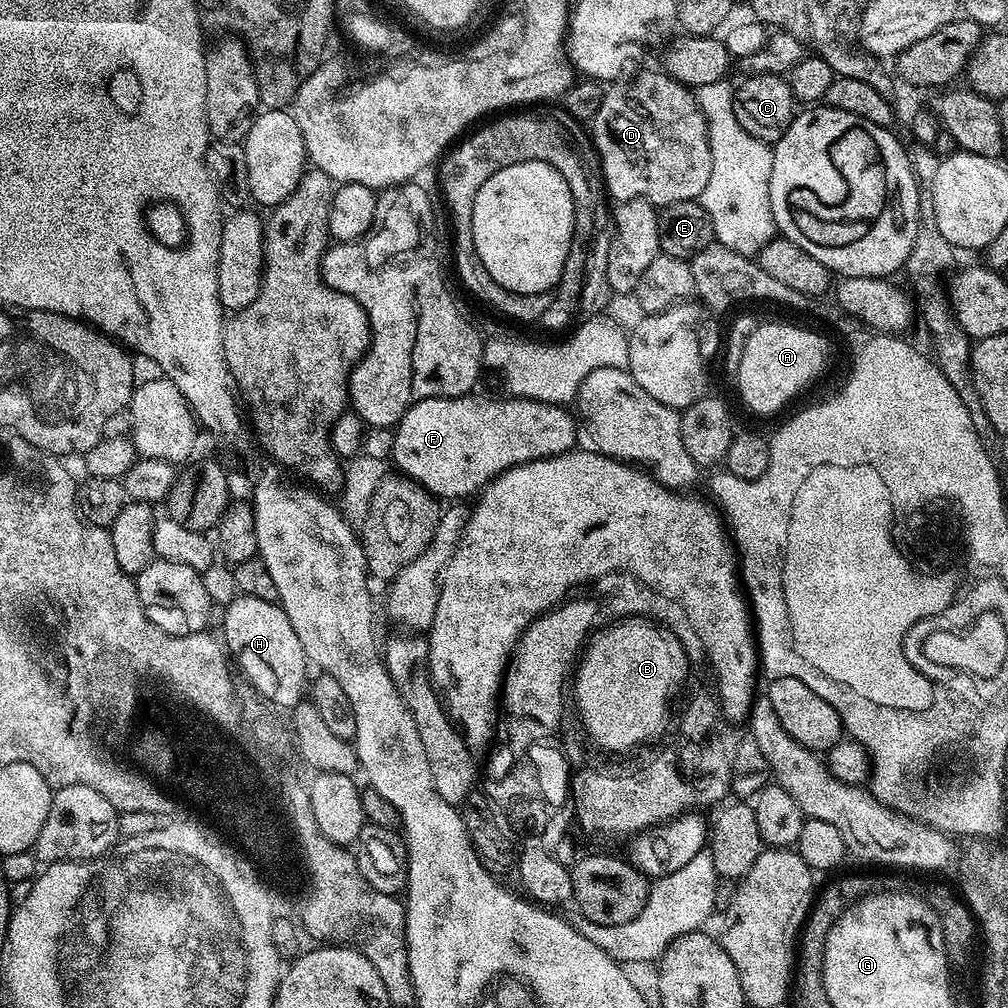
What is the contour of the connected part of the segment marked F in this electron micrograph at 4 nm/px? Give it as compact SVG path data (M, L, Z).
M469 394L466 396L439 396L438 398L430 398L429 400L423 400L422 402L418 402L410 409L410 411L400 419L399 424L395 425L394 428L394 446L392 447L392 455L390 457L391 463L396 463L395 471L399 473L401 476L408 476L414 482L418 482L422 485L423 488L426 489L432 496L439 498L444 502L456 502L461 498L468 498L464 496L468 496L473 492L473 494L479 493L481 489L483 489L484 485L488 483L489 480L492 480L496 476L500 475L500 473L506 471L508 468L513 468L514 466L518 466L519 464L529 464L531 460L544 460L547 456L561 456L563 452L573 451L577 447L576 444L576 424L577 421L574 419L572 421L572 416L568 413L569 409L567 407L558 405L558 404L547 404L546 402L538 402L537 400L521 400L519 398L503 398L504 400L491 400L488 396L476 396L477 394Z

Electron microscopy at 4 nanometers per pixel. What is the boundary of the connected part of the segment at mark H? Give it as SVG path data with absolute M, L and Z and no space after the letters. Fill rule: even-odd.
M237 595L223 609L223 643L231 659L244 671L244 676L256 688L272 688L272 700L291 710L306 696L306 681L309 679L310 665L304 655L302 642L290 626L290 618L279 603L262 602L262 598ZM308 676L308 677L307 677ZM304 679L305 684L304 684Z

